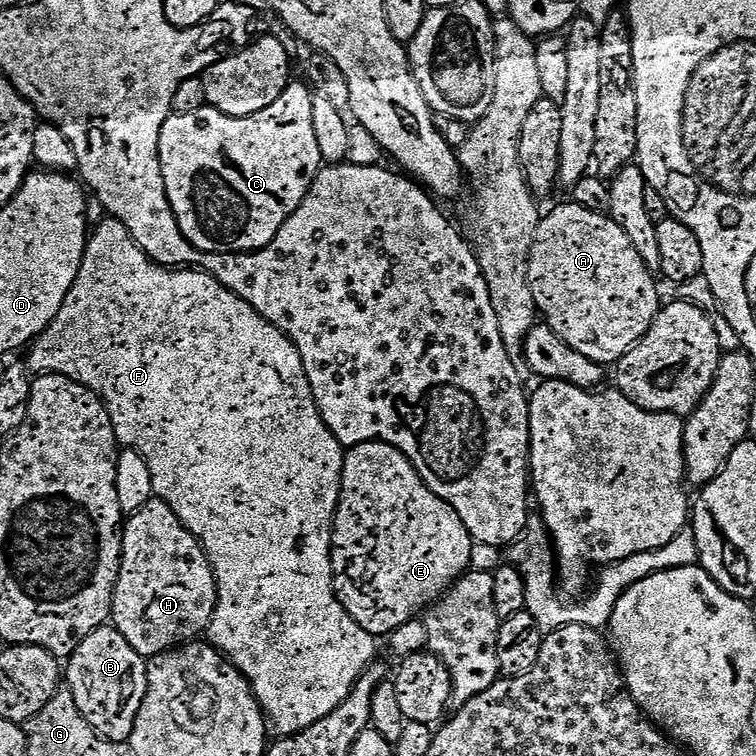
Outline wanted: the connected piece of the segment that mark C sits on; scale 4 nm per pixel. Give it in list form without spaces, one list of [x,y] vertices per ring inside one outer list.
[[[293,82],[274,106],[266,106],[253,116],[227,116],[211,106],[194,110],[194,114],[176,112],[162,130],[160,157],[174,214],[190,243],[200,252],[262,250],[278,238],[282,226],[302,206],[325,167],[314,131],[314,93],[307,83]]]

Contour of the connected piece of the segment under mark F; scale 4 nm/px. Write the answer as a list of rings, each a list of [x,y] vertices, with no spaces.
[[[105,218],[101,224],[95,225],[94,231],[91,233],[88,249],[86,250],[86,258],[82,262],[82,270],[78,274],[78,282],[74,282],[74,290],[70,290],[70,298],[66,298],[66,306],[62,306],[62,314],[58,314],[58,318],[54,323],[42,333],[35,344],[31,345],[31,352],[30,368],[37,377],[49,374],[65,376],[90,390],[94,390],[102,397],[104,405],[110,410],[110,418],[114,422],[114,430],[118,434],[121,445],[125,449],[141,452],[146,458],[146,462],[150,464],[150,474],[154,474],[156,496],[170,506],[174,506],[174,514],[178,514],[178,518],[182,518],[184,525],[203,542],[204,548],[208,551],[210,562],[216,571],[216,581],[220,587],[218,610],[214,614],[210,629],[211,643],[215,644],[236,665],[236,669],[252,684],[254,694],[260,700],[260,705],[264,707],[264,714],[268,717],[271,727],[275,731],[277,728],[281,737],[293,736],[318,722],[322,722],[322,718],[334,714],[334,710],[338,710],[338,706],[342,706],[342,702],[346,702],[346,698],[350,698],[350,694],[356,689],[358,681],[371,669],[368,667],[376,660],[376,644],[378,644],[378,640],[377,637],[371,636],[362,626],[358,626],[358,622],[348,613],[346,606],[340,601],[339,594],[336,593],[336,571],[332,565],[332,530],[336,523],[336,512],[340,508],[340,495],[344,489],[344,457],[346,449],[322,418],[320,407],[314,398],[314,390],[310,386],[310,378],[306,374],[306,362],[302,362],[302,354],[298,350],[296,343],[285,332],[278,330],[278,326],[274,326],[274,322],[270,322],[265,316],[258,314],[258,310],[254,310],[254,306],[250,306],[250,302],[241,300],[238,294],[234,294],[234,290],[222,286],[222,282],[218,282],[216,276],[211,276],[208,272],[201,272],[194,268],[167,268],[161,264],[155,264],[146,254],[146,250],[142,250],[142,246],[138,246],[138,242],[134,242],[130,230],[126,230],[126,226],[122,221]]]

